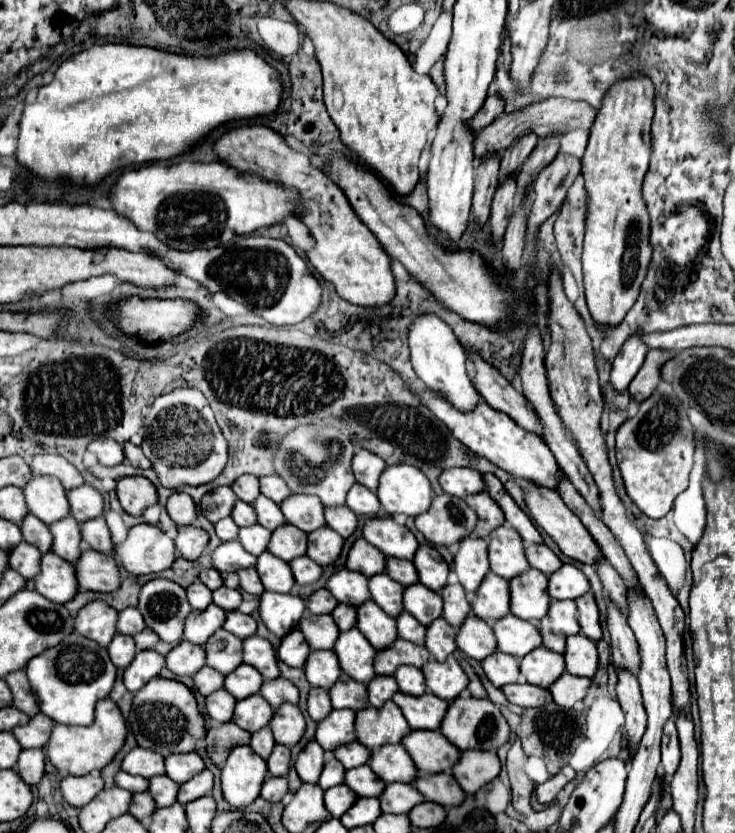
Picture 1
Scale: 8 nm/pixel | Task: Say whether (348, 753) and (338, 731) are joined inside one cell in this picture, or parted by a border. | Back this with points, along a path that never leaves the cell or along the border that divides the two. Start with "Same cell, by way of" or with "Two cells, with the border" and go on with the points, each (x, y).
Two cells, with the border (331, 754), (337, 746), (342, 746), (343, 744), (348, 744), (349, 742), (356, 741)

